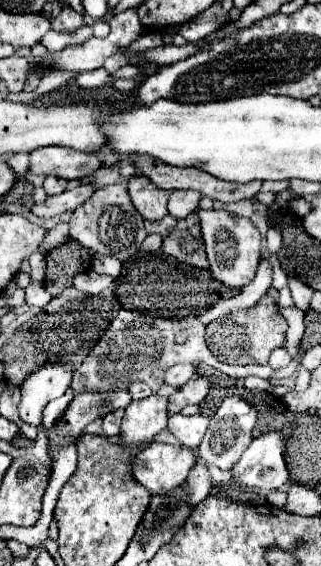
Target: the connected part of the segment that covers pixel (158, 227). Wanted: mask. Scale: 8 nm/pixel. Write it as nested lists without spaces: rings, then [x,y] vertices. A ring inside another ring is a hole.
[[[165,215],[165,219],[155,221],[155,223],[145,221],[145,229],[147,229],[147,233],[159,233],[159,235],[167,237],[171,233],[171,229],[175,227],[175,223],[177,223],[177,219],[173,215]]]

